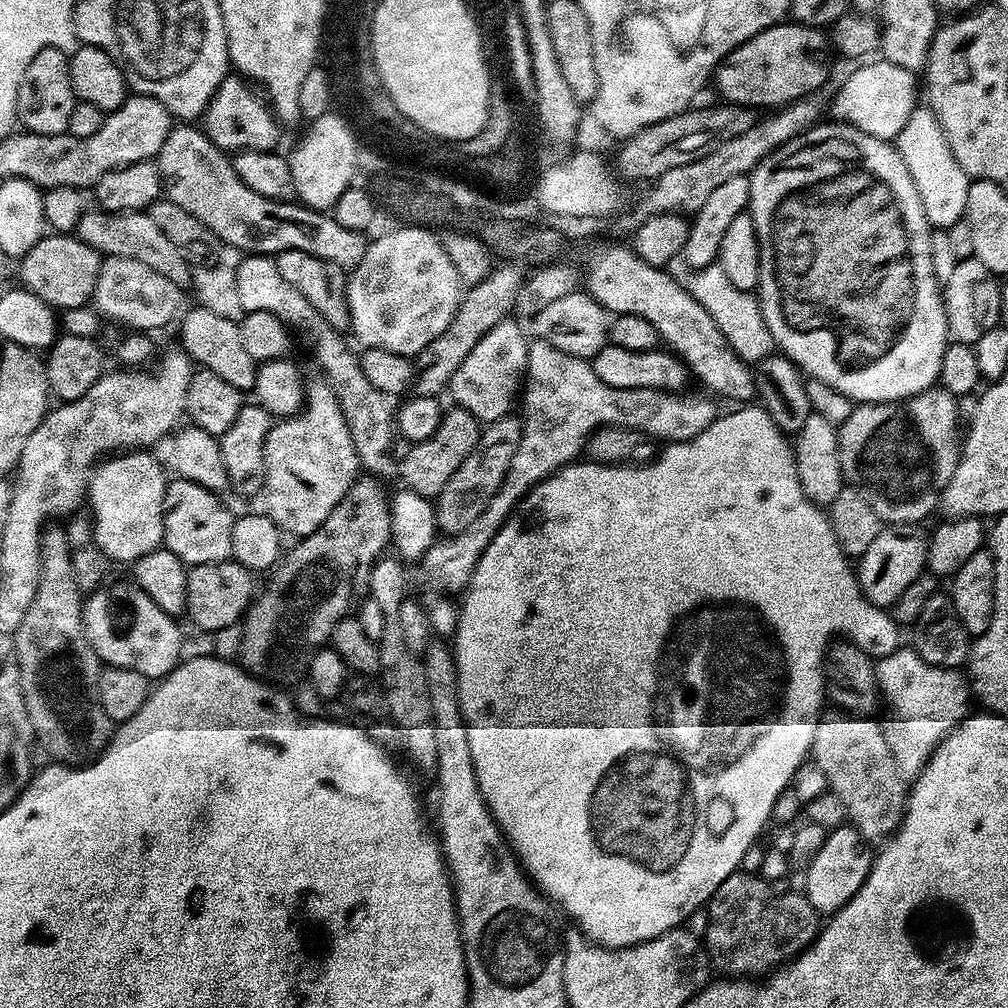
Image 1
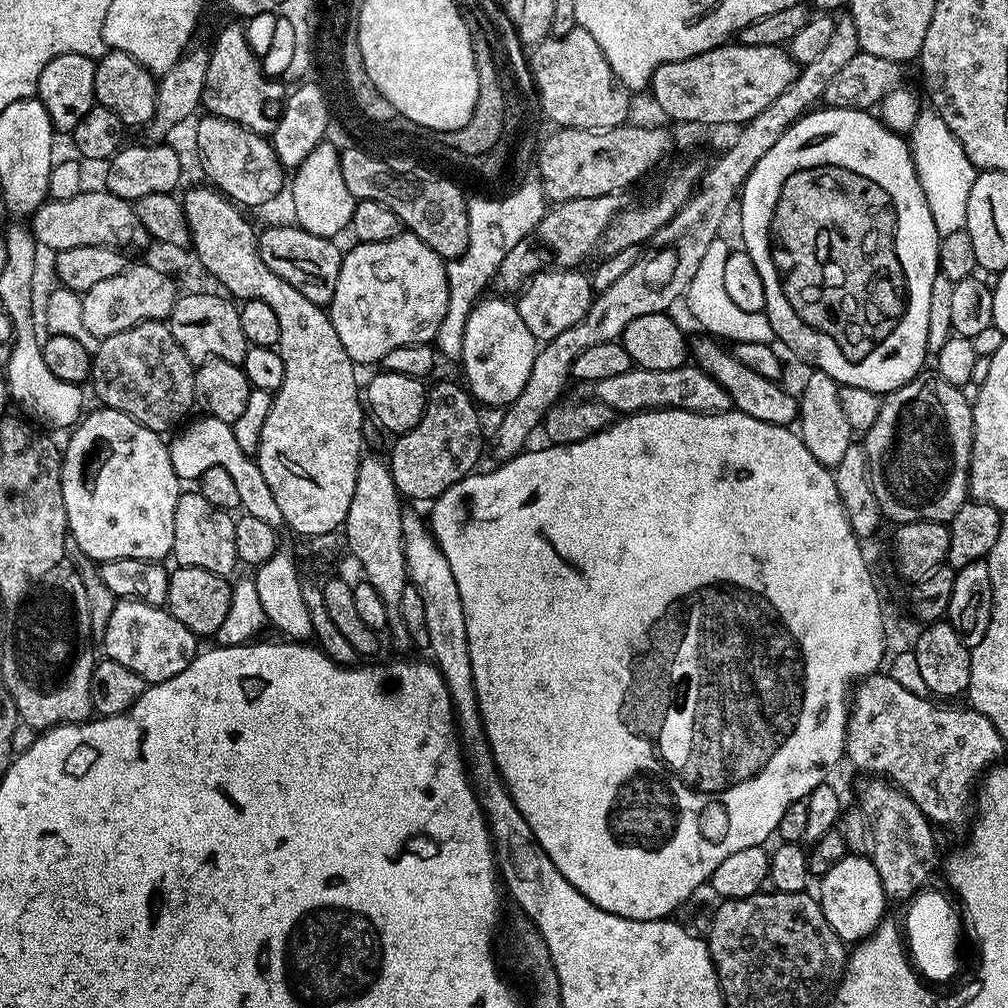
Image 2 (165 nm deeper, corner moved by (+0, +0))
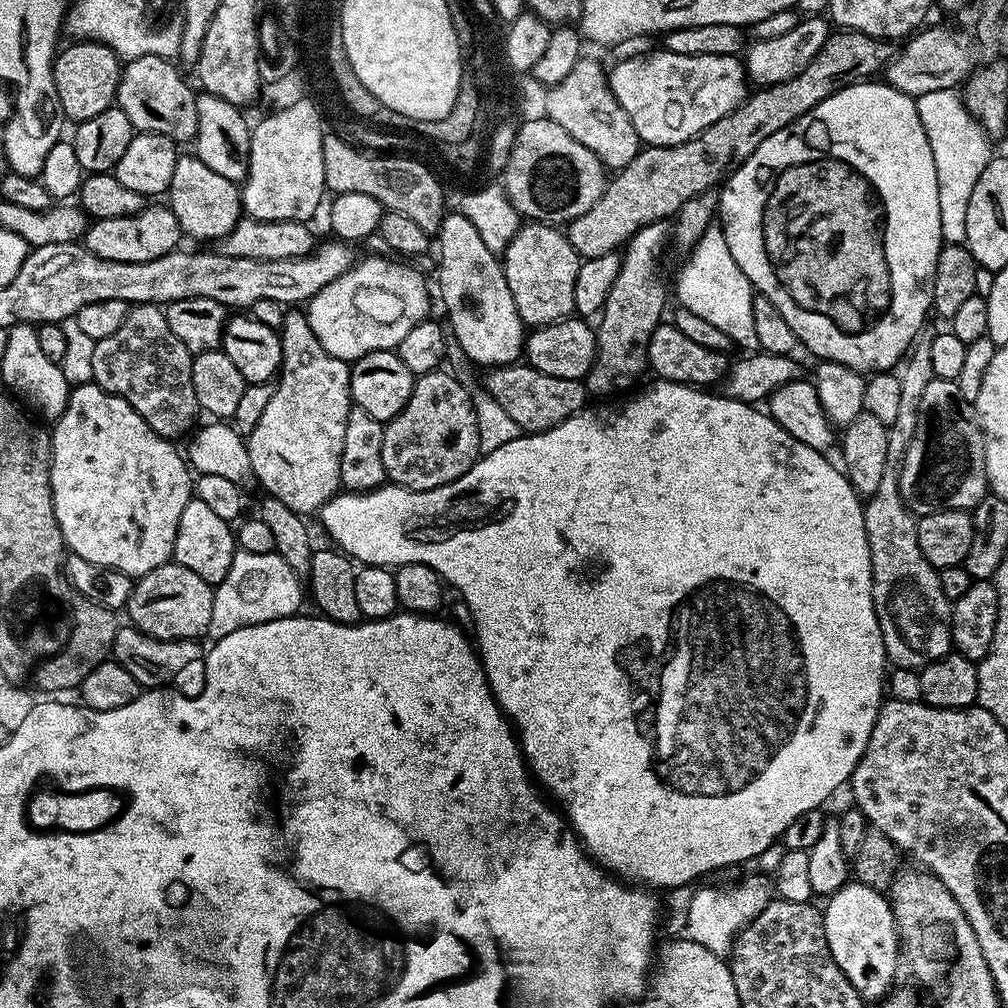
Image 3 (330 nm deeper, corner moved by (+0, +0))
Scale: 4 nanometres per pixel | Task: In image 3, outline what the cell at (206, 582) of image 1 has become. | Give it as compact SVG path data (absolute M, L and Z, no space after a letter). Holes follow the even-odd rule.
M169 562L150 570L132 585L126 605L131 627L159 640L194 640L208 636L210 613L214 611L214 588L194 570Z

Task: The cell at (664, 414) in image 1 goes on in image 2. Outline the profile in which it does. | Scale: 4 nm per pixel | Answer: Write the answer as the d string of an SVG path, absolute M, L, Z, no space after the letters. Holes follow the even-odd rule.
M689 362L678 370L642 370L632 367L626 374L614 374L614 378L602 378L593 384L584 384L585 397L606 402L618 414L655 412L661 408L677 408L698 414L722 414L733 411L730 394L695 363Z

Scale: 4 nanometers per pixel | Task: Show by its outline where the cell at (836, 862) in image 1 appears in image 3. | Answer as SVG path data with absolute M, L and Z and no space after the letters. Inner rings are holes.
M859 882L844 884L833 896L827 897L823 905L824 929L826 930L826 942L830 946L830 954L834 954L834 962L850 978L850 986L858 990L858 994L865 1002L879 1002L889 995L893 987L892 979L896 976L896 960L901 959L900 939L896 937L896 923L892 913L892 905L889 897L882 892L876 892L870 886Z

